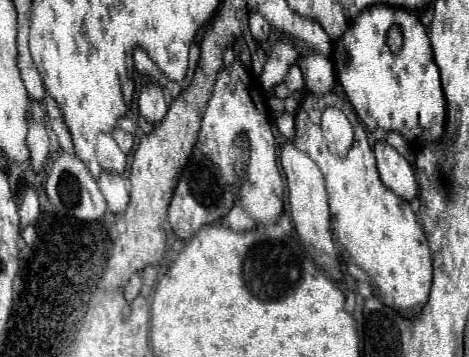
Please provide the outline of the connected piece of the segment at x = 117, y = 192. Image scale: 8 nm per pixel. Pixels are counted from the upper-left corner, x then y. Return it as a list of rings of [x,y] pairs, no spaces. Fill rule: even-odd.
[[[103,171],[99,177],[99,189],[103,191],[109,211],[111,213],[123,213],[129,203],[129,187],[121,175],[115,175],[111,171]]]

